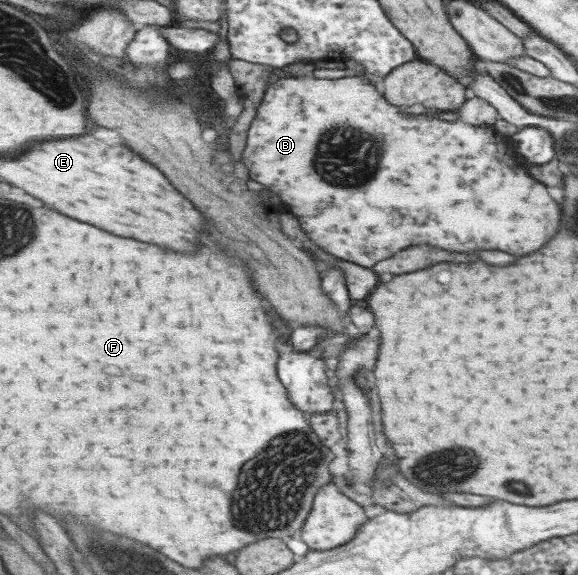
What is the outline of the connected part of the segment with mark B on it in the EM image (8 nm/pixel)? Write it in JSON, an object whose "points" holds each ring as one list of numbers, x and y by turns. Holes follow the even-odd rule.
{"points":[[305,75,303,77,281,76,268,86,263,103,259,107,259,113,257,113,249,133,251,135,249,135,249,143,247,143,243,161,249,167,251,177,255,181,275,189,275,193,283,193,283,201,287,201,287,205,291,205,291,213,295,213,295,217,299,217,299,221,303,223,302,228,319,248,335,257,363,267,372,268,377,265,377,261,387,259,393,253,399,253,411,245,421,245,421,243,431,243,431,245,437,245,437,247,443,247,449,251,473,253,477,249,501,249,511,255,527,255,529,251,539,249,559,229,559,211,555,209,555,201,547,195,547,191,541,183,537,183,535,179,531,179,525,173,525,169,519,171,519,167,515,165,517,159,513,159,513,155,509,155,509,151,507,151,510,148,509,145,513,145,512,149,516,150,515,144,512,143,512,137,499,133,493,127,483,129,483,127,475,127,475,125,469,125,463,121,443,121,443,119,437,119,431,115,409,117,409,109,391,105,383,97,383,93,375,87,375,84,365,77,317,79,312,75,311,77,305,77],[307,221,317,225,317,233,307,231],[319,225,325,225,325,227,333,225,333,235,321,235]]}

